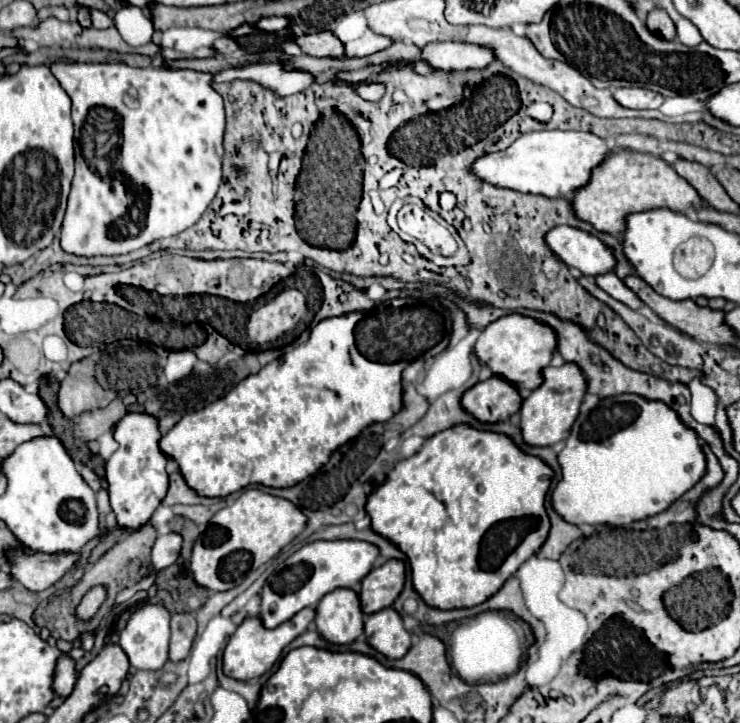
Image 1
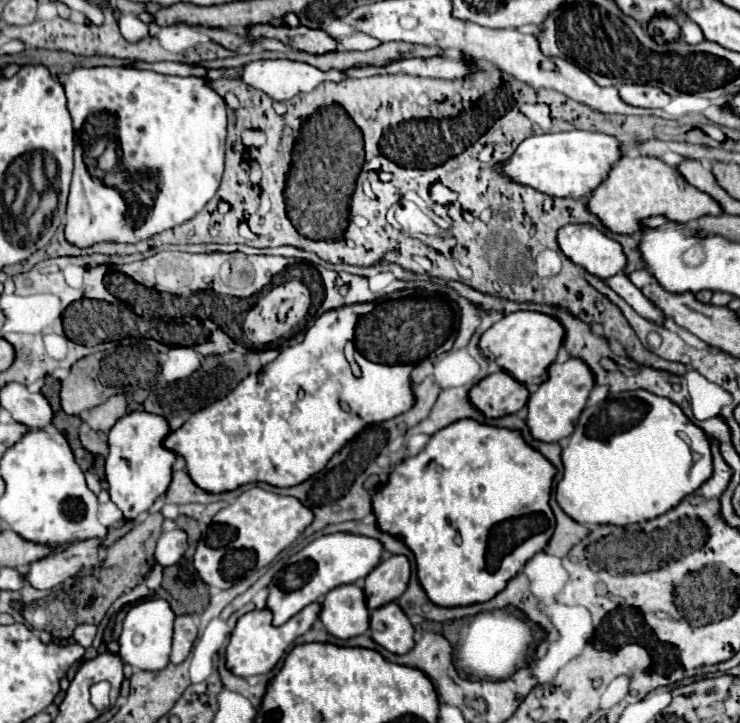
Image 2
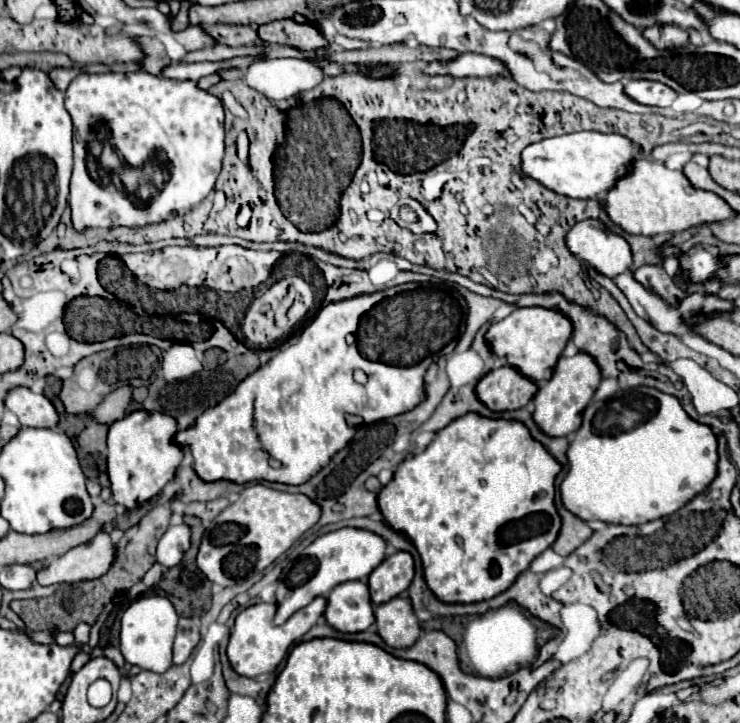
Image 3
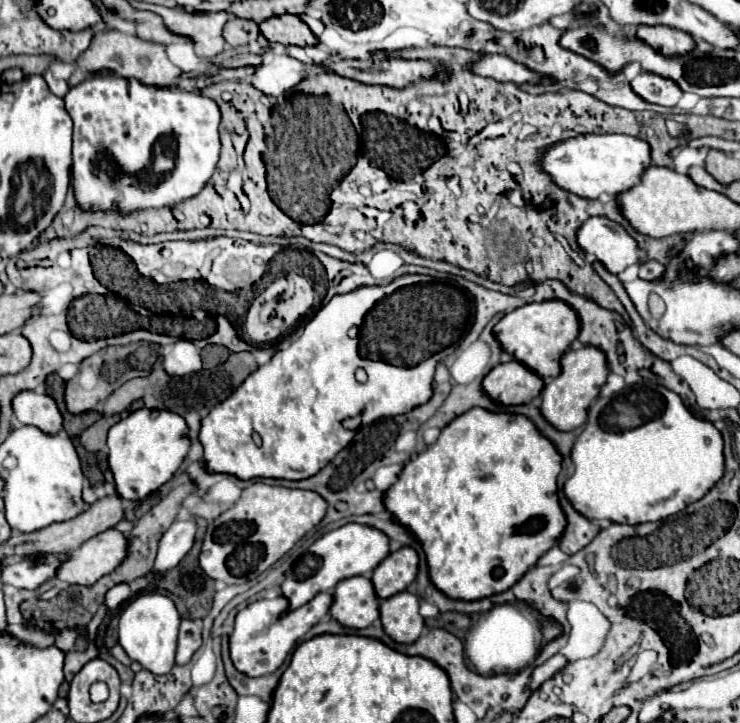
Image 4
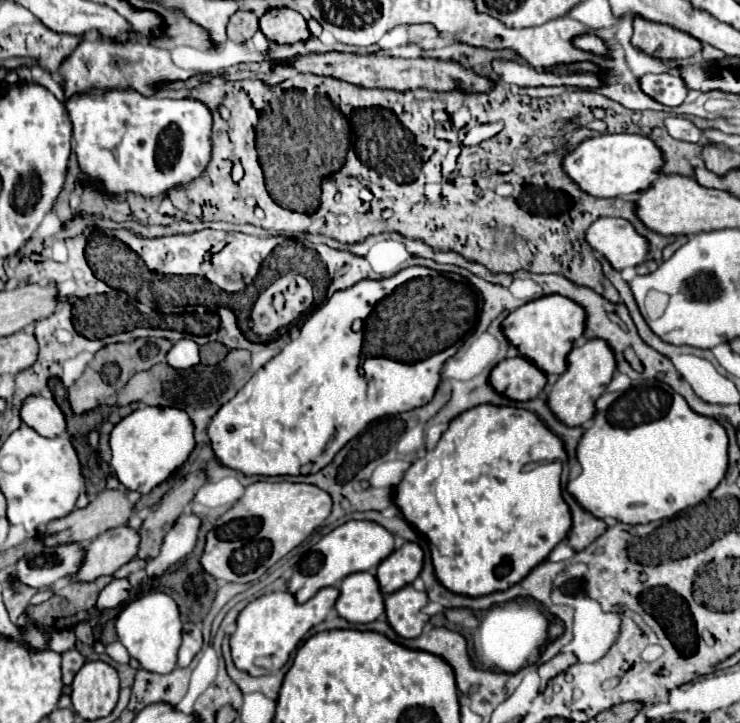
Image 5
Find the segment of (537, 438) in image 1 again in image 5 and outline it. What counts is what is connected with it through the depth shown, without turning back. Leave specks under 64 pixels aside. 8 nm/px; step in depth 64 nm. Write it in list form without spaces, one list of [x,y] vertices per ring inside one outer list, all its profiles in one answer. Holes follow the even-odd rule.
[[[590,338],[582,346],[574,346],[568,356],[568,370],[556,380],[552,392],[548,394],[548,406],[566,426],[582,426],[596,414],[596,400],[604,394],[616,372],[616,358],[606,340]]]

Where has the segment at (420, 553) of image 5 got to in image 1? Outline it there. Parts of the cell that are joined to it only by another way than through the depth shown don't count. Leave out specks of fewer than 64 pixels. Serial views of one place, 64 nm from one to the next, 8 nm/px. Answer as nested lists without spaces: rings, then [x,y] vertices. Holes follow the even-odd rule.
[[[386,560],[382,566],[374,568],[364,580],[360,590],[364,614],[378,612],[394,604],[406,582],[406,566],[402,560]]]

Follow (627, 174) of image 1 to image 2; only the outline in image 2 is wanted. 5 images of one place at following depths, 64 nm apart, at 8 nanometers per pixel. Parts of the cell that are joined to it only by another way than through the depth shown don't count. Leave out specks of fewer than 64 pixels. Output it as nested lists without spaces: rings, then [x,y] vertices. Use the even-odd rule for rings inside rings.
[[[622,156],[622,160],[618,160],[610,170],[610,178],[590,194],[588,210],[616,234],[636,234],[642,230],[642,220],[652,216],[664,216],[672,222],[688,224],[702,216],[724,214],[720,202],[710,194],[690,186],[676,168],[650,156]]]

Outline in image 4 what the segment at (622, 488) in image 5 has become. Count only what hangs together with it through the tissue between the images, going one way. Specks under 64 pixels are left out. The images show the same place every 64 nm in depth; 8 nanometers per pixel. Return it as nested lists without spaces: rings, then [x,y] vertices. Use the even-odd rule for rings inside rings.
[[[638,384],[612,398],[592,402],[588,422],[574,442],[572,460],[576,472],[564,484],[564,494],[572,506],[590,520],[608,518],[618,524],[638,526],[662,520],[702,500],[724,474],[724,440],[720,430],[712,422],[696,418],[676,392],[660,384]]]

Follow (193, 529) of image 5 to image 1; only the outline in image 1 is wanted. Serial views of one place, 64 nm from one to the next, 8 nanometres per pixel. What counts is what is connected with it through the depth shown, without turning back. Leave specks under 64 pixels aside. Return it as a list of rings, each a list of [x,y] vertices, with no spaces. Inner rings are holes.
[[[176,532],[158,536],[154,548],[152,548],[152,566],[154,570],[164,570],[170,564],[174,564],[180,556],[180,548],[182,548],[182,536]]]

